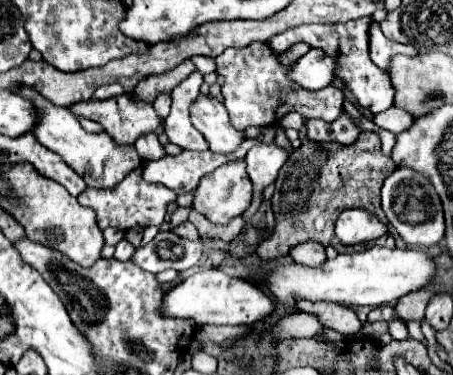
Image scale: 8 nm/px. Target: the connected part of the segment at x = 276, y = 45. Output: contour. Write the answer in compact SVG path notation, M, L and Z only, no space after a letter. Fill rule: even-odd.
M371 17L347 21L347 23L329 23L329 25L299 25L293 29L287 29L285 33L271 37L267 45L275 51L281 53L287 47L303 41L313 49L321 49L327 57L331 57L337 63L337 79L343 81L345 89L353 93L357 103L363 109L369 109L371 113L381 113L393 105L393 87L389 85L389 77L373 61L369 61L367 55L367 33L369 33L369 21Z

